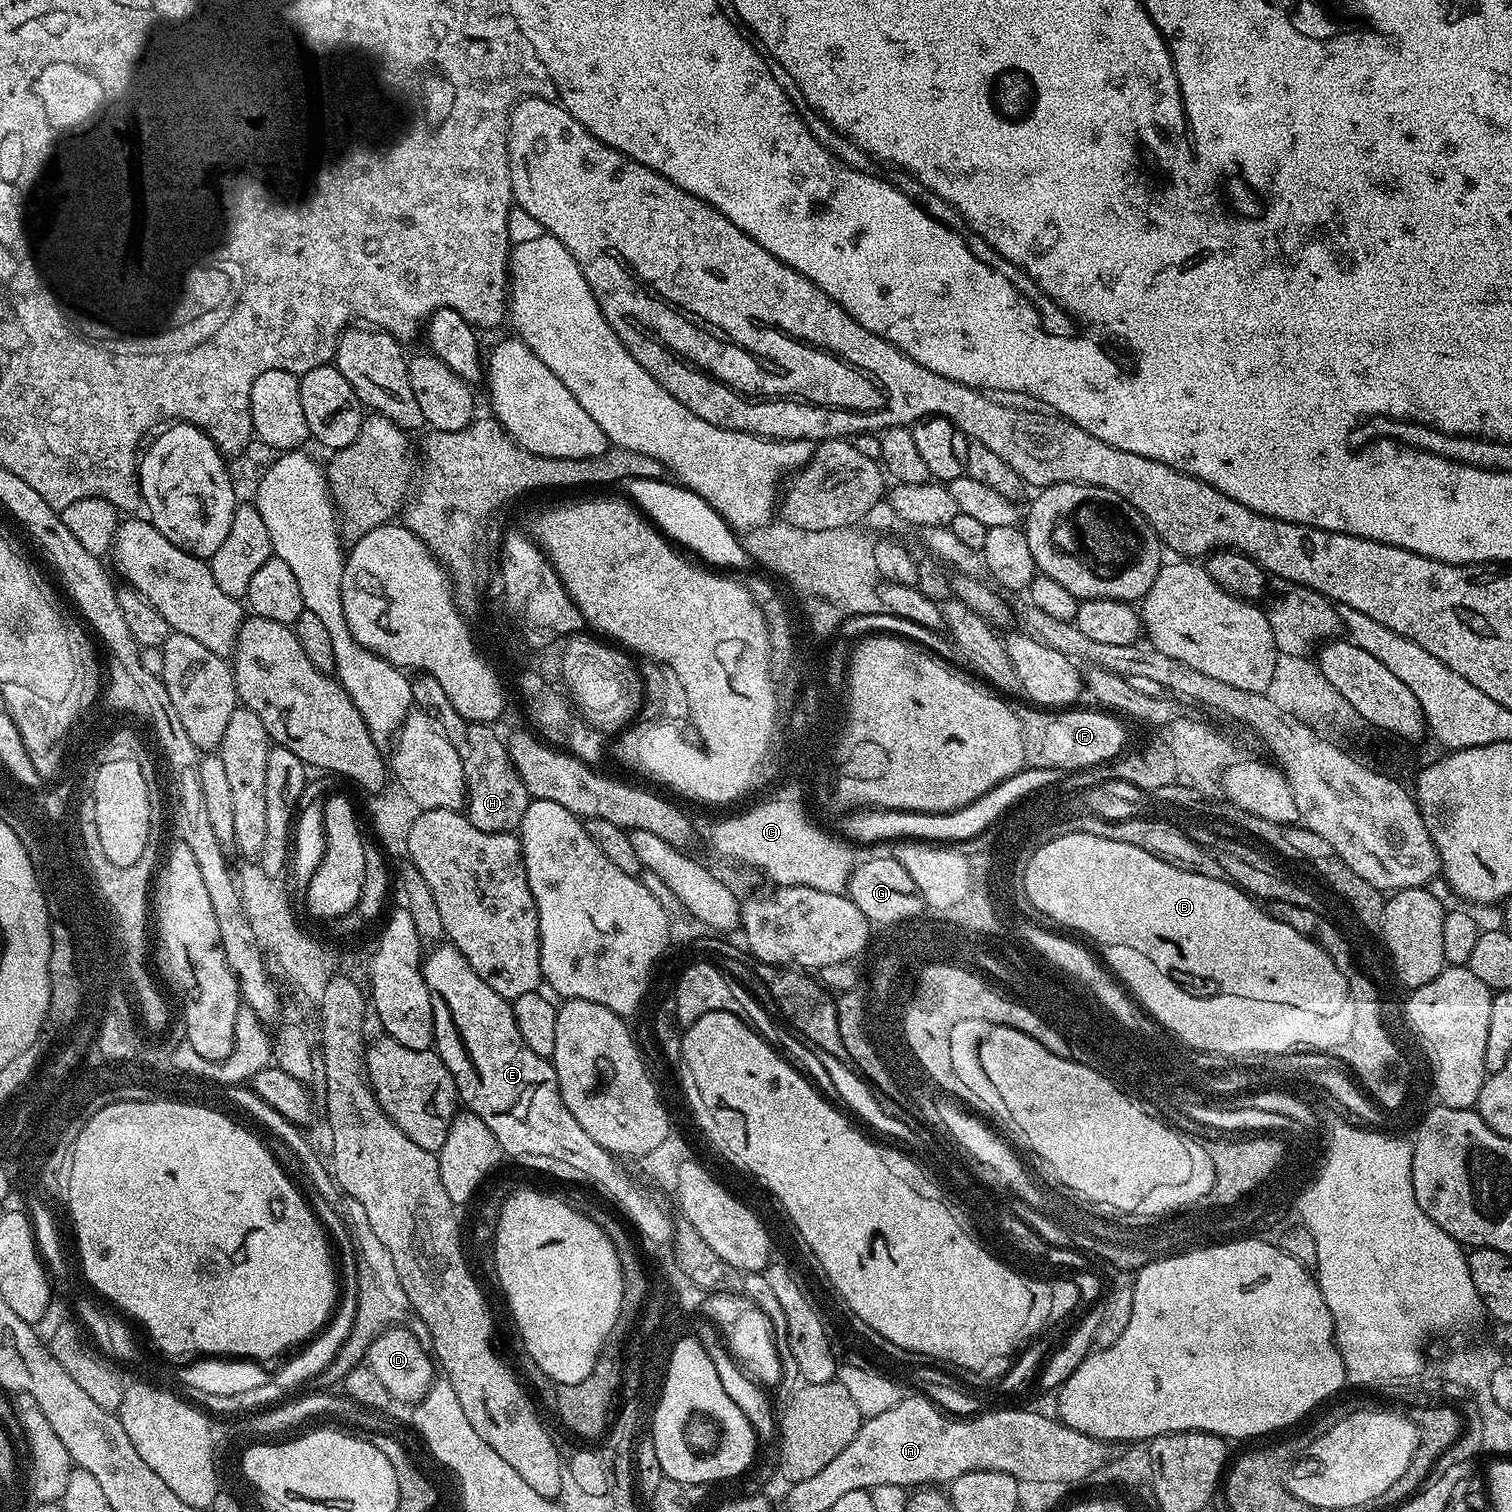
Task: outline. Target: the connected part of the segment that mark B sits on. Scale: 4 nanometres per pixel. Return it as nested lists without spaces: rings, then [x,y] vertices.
[[[1068,830],[1064,837],[1046,841],[1030,858],[1025,870],[1025,890],[1032,908],[1036,907],[1042,915],[1049,916],[1054,923],[1061,924],[1064,928],[1073,928],[1074,931],[1089,936],[1089,941],[1103,940],[1119,942],[1119,944],[1133,944],[1134,946],[1136,944],[1174,944],[1174,946],[1178,946],[1182,964],[1186,968],[1194,968],[1192,974],[1194,974],[1196,982],[1200,982],[1200,974],[1202,974],[1202,982],[1206,982],[1210,990],[1238,992],[1243,996],[1285,1001],[1290,1005],[1297,1005],[1299,1008],[1311,1009],[1312,1012],[1321,1013],[1323,1016],[1338,1014],[1341,1009],[1341,1001],[1346,995],[1344,980],[1340,980],[1340,976],[1336,976],[1336,968],[1332,968],[1330,958],[1322,955],[1320,945],[1308,936],[1298,934],[1298,930],[1286,926],[1286,922],[1278,922],[1272,918],[1247,892],[1243,892],[1229,881],[1219,881],[1216,878],[1188,873],[1187,870],[1177,868],[1174,864],[1168,864],[1165,860],[1154,858],[1154,854],[1146,854],[1146,850],[1138,850],[1138,846],[1126,846],[1126,842],[1114,842],[1110,838]]]

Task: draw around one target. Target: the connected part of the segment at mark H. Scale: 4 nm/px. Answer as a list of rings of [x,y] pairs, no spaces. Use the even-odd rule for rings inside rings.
[[[429,672],[413,675],[411,682],[413,705],[432,717],[461,758],[467,788],[468,821],[478,826],[478,830],[515,833],[526,814],[530,797],[522,778],[518,778],[518,770],[512,765],[507,743],[502,736],[500,740],[492,724],[479,724],[462,718],[462,714],[450,706],[450,698],[446,698],[446,690],[442,690],[438,678]]]

